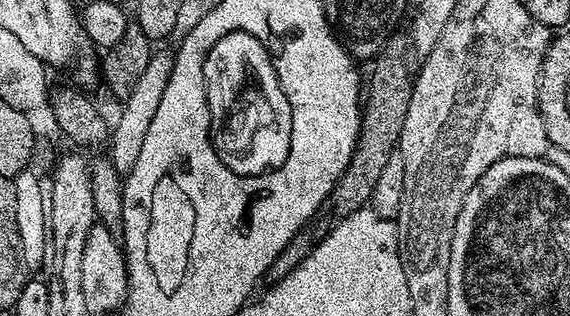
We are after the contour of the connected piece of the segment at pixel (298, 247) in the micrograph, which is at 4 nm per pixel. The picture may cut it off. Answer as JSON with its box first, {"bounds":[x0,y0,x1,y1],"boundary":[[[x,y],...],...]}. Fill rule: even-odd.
{"bounds":[265,29,417,284],"boundary":[[[403,29],[394,31],[370,67],[371,80],[368,83],[366,80],[365,83],[363,121],[359,126],[359,140],[353,151],[353,157],[345,173],[341,173],[337,185],[333,185],[329,197],[321,201],[317,213],[313,213],[311,220],[295,234],[293,241],[289,241],[289,245],[285,245],[281,253],[277,253],[277,261],[269,265],[265,276],[268,284],[282,281],[301,261],[305,261],[305,257],[309,257],[309,253],[313,253],[318,243],[325,241],[325,237],[329,237],[329,233],[337,229],[337,225],[341,225],[341,221],[345,221],[345,217],[349,217],[349,213],[357,213],[362,207],[370,204],[373,188],[377,186],[389,157],[396,155],[399,150],[401,129],[405,125],[405,113],[409,113],[409,97],[413,93],[417,71],[417,56],[415,46],[411,44],[410,34]]]}

